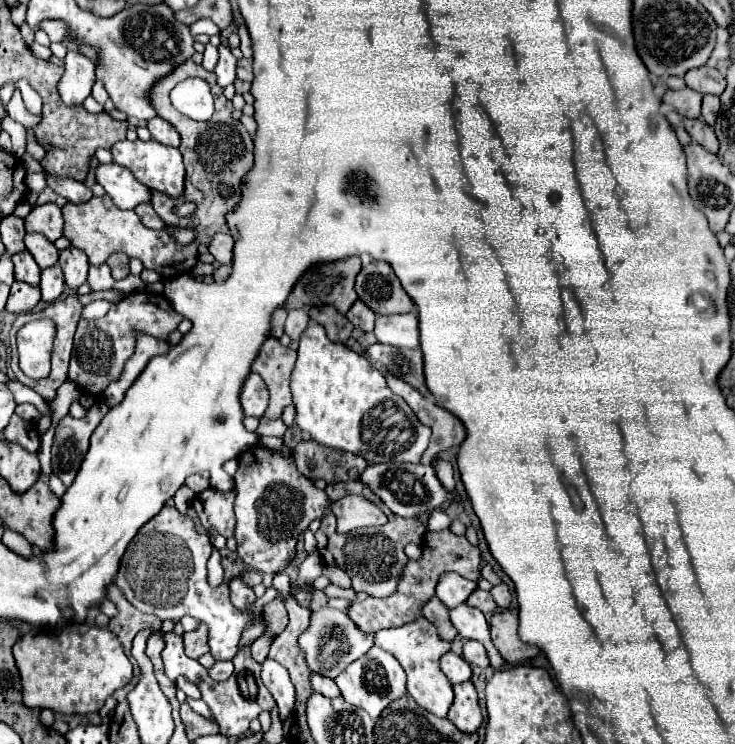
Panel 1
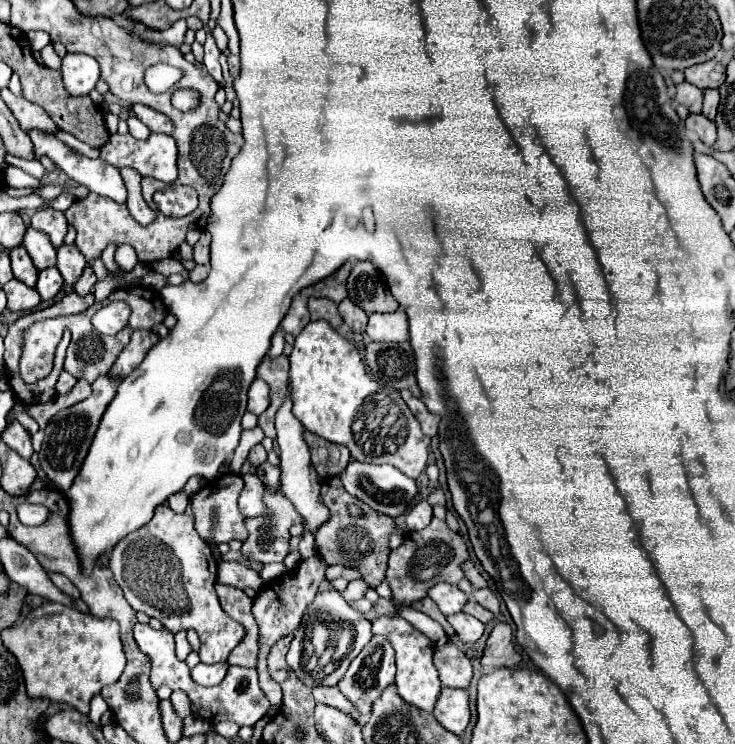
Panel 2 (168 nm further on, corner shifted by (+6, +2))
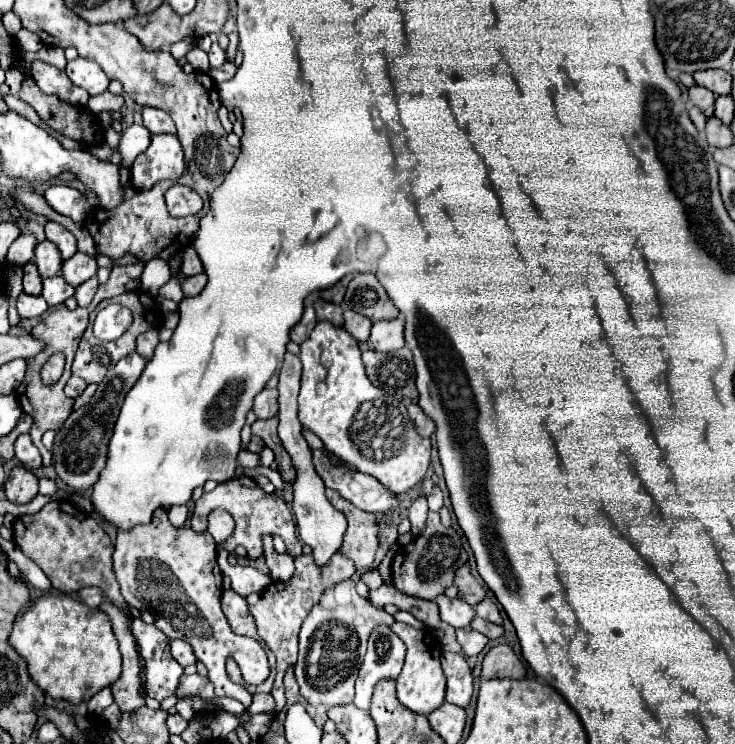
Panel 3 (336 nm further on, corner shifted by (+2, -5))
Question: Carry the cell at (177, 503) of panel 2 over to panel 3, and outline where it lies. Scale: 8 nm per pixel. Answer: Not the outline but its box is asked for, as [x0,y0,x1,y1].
[169,506,187,526]

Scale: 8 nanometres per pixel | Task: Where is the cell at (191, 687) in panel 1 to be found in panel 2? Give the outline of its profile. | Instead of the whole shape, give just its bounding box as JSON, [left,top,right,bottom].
[171,691,191,719]

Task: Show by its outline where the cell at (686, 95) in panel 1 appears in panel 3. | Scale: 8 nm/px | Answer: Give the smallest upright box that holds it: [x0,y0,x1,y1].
[687,86,715,118]

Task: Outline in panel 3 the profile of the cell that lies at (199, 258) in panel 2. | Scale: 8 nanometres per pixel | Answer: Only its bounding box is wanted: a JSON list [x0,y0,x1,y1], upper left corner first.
[181,246,203,276]

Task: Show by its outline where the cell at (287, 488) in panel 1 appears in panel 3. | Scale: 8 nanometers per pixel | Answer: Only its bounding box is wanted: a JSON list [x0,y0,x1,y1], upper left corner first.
[263,536,293,580]

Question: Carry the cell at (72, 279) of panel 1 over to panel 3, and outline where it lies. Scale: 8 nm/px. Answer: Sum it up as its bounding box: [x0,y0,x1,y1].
[61,252,97,288]

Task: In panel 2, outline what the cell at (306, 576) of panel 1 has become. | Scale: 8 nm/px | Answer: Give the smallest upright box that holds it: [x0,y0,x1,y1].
[109,505,245,665]

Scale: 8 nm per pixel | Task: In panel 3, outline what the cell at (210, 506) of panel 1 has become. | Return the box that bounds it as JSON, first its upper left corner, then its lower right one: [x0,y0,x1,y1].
[191,476,303,558]

